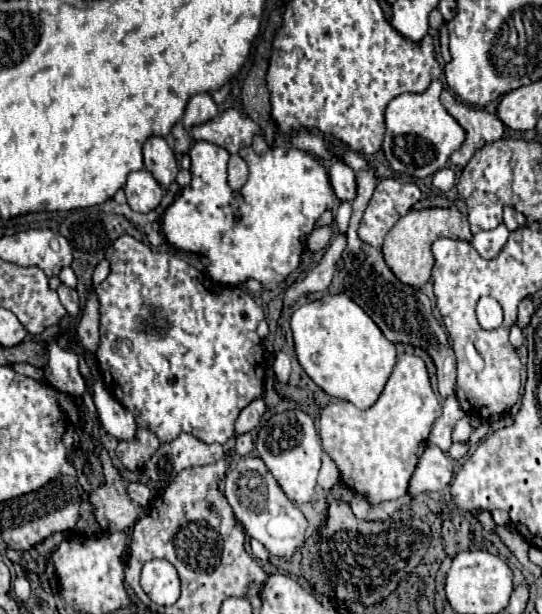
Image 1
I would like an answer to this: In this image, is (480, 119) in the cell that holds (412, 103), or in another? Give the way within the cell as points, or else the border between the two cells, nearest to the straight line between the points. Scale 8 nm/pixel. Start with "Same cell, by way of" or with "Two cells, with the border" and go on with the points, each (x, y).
Two cells, with the border (445, 87), (441, 91), (440, 102), (446, 109), (446, 112), (460, 124), (466, 133), (465, 140), (460, 148), (450, 156), (450, 162)

